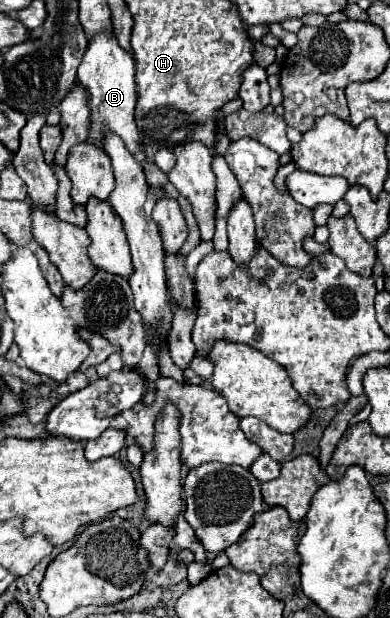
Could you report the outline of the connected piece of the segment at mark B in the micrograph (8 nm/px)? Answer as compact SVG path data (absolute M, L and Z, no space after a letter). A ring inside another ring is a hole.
M105 30L97 36L93 36L87 44L87 50L83 54L83 62L79 66L79 72L77 72L77 80L89 90L91 94L91 132L89 132L89 142L93 144L101 144L101 136L103 136L103 130L111 130L115 134L119 134L125 142L125 146L133 152L133 156L139 160L139 164L145 160L145 154L139 146L139 132L137 132L137 126L135 126L135 118L133 118L133 112L135 112L135 100L137 100L137 94L135 94L135 62L133 62L133 56L119 48L117 44L117 36L113 30Z

